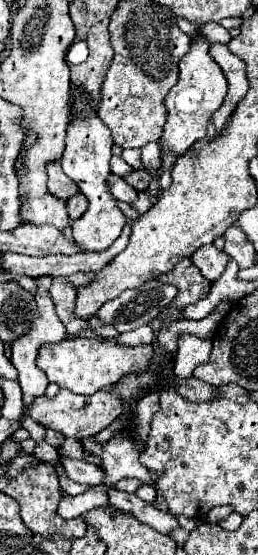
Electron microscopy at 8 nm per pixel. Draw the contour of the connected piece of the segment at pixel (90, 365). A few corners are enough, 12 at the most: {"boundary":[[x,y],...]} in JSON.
{"boundary":[[67,338],[43,346],[49,382],[91,396],[147,370],[153,344]]}

